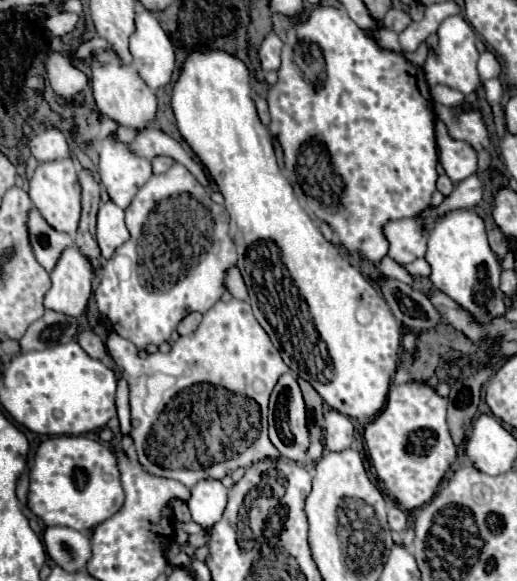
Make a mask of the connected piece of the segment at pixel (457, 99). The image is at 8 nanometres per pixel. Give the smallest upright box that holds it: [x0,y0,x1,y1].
[431,86,463,108]

